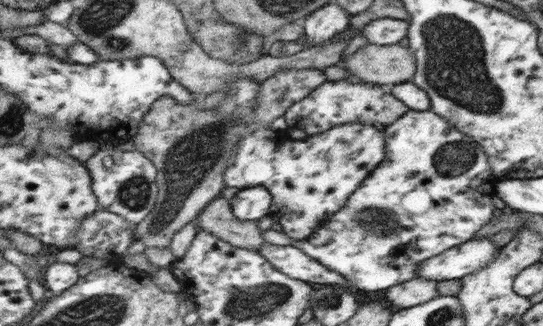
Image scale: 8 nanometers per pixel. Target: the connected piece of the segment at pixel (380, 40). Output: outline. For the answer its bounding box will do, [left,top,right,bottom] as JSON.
[361,17,408,46]

